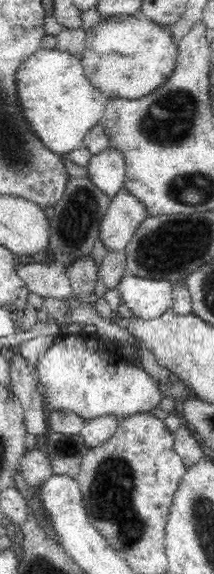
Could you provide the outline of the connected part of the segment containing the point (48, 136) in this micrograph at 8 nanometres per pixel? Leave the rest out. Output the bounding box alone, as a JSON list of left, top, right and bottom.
[16,47,109,156]

